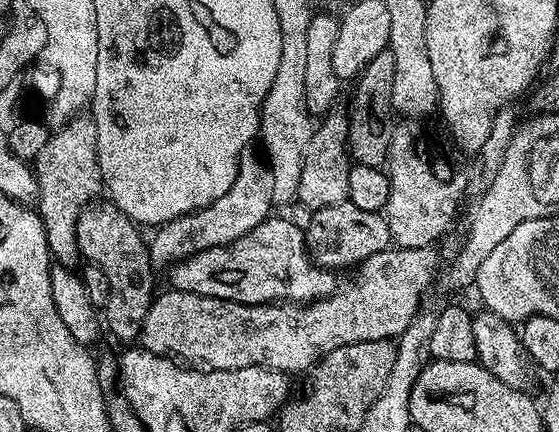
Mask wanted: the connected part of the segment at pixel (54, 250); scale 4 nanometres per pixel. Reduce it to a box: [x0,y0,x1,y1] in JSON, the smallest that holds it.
[35,113,102,269]

